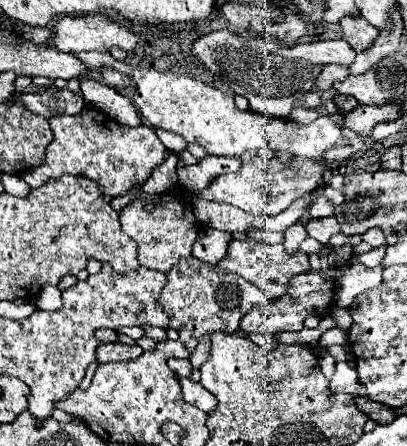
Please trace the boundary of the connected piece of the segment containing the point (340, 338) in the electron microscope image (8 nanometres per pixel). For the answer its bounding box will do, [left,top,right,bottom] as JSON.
[317,328,347,350]

